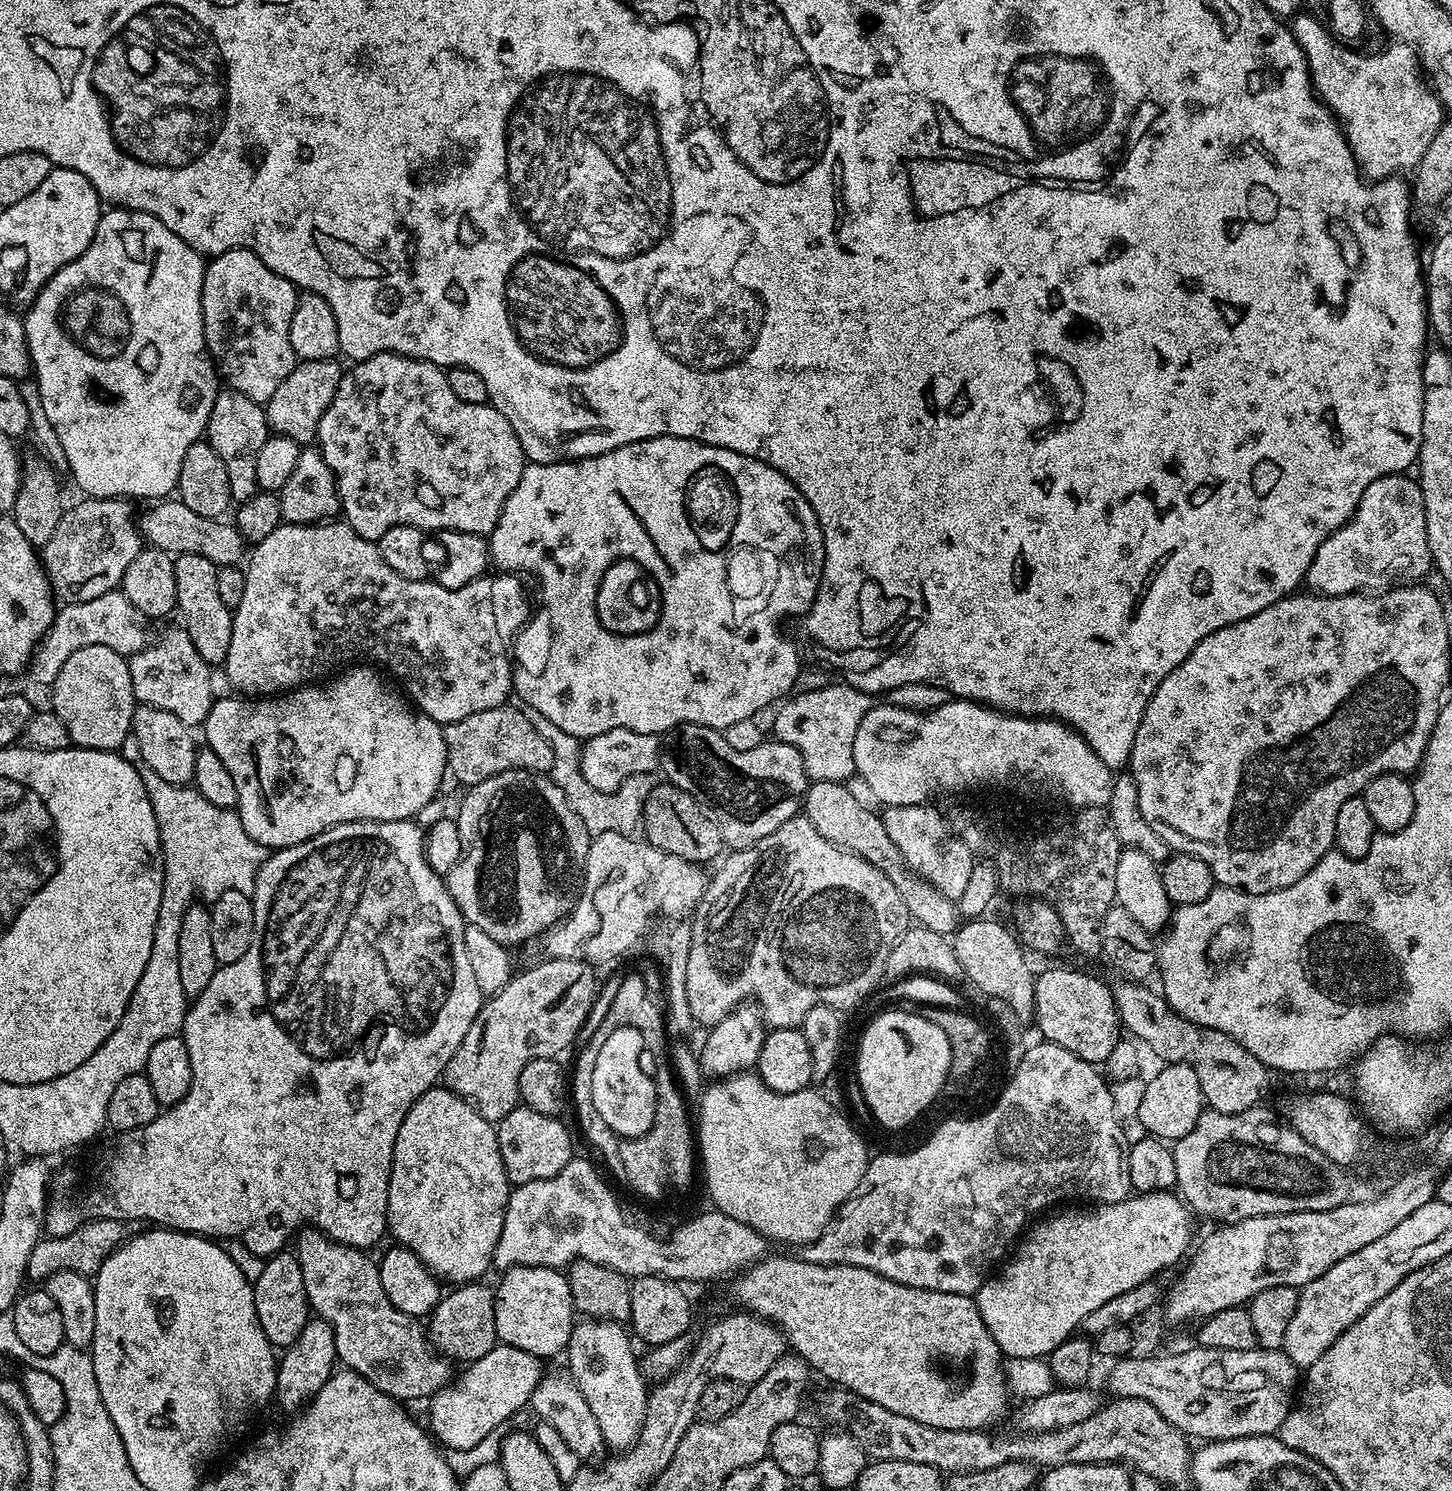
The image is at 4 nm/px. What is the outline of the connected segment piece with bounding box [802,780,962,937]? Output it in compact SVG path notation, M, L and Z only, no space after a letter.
M817 780L809 783L808 792L802 805L803 815L814 825L820 834L839 848L866 858L875 868L880 868L894 882L898 894L904 896L909 917L919 927L929 928L938 934L951 937L962 923L957 901L946 898L926 878L905 864L900 852L890 842L890 834L886 834L886 826L879 815L876 816L848 789L847 783L839 780Z

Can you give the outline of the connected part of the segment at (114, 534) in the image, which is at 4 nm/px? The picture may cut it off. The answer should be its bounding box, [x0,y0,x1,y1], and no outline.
[42,498,142,604]

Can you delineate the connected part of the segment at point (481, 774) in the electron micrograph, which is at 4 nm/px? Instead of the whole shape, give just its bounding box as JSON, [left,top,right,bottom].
[443,706,557,786]

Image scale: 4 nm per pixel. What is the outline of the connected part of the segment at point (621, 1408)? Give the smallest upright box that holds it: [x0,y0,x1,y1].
[566,1319,650,1454]

